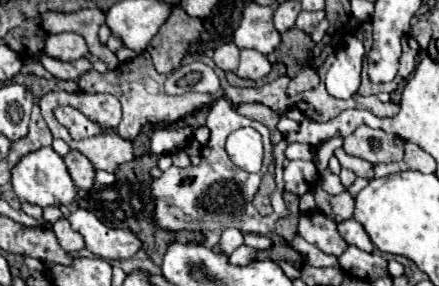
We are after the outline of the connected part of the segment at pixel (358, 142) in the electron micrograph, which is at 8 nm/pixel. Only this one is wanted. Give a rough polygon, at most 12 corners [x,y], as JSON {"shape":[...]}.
{"shape":[[360,126],[342,148],[372,164],[404,158],[394,134]]}

